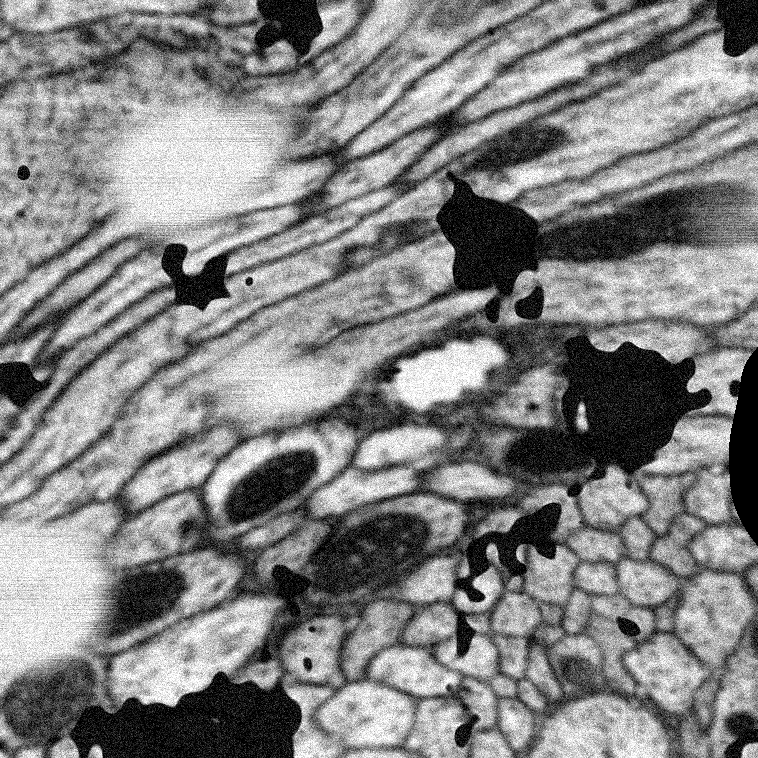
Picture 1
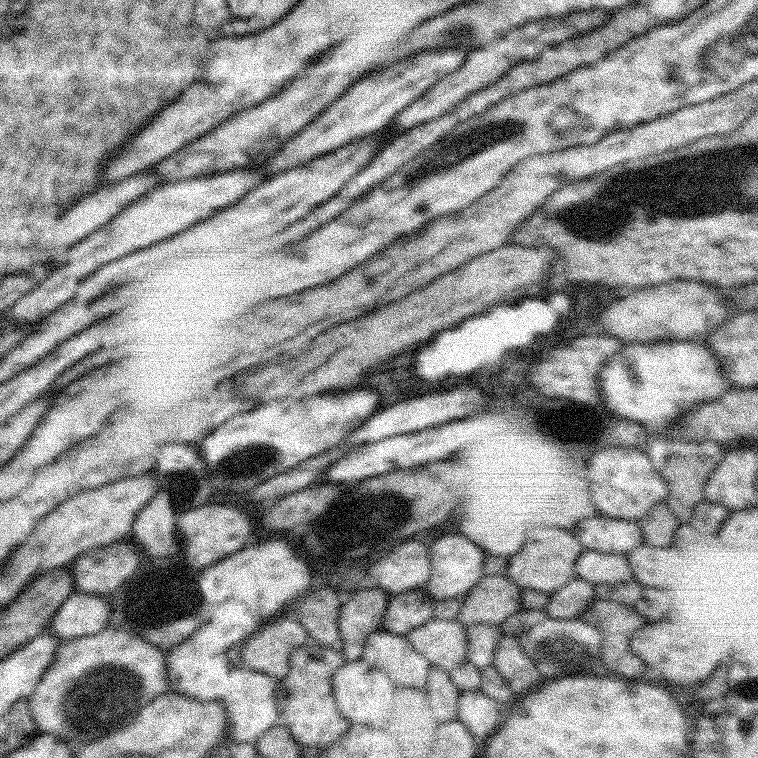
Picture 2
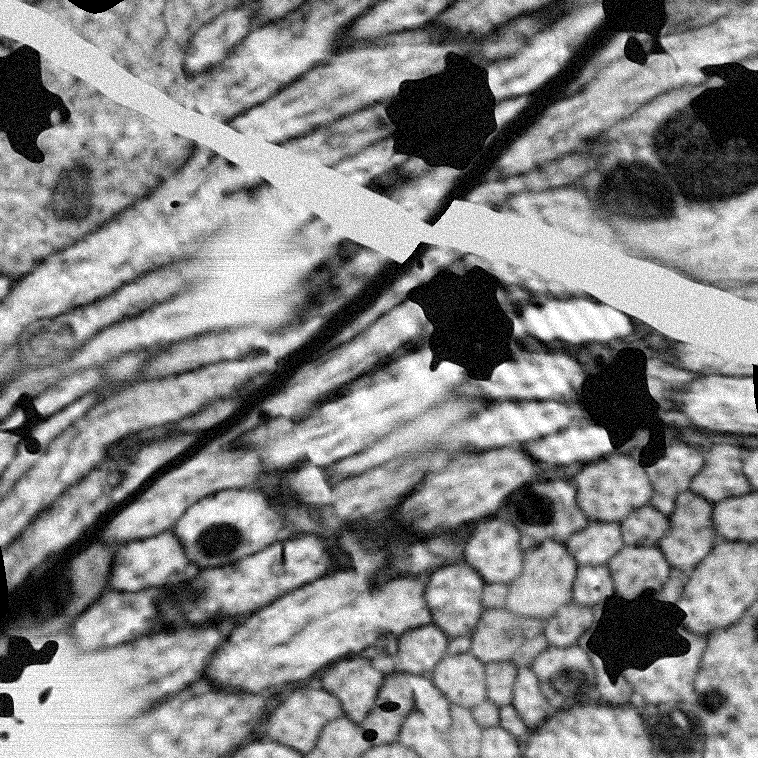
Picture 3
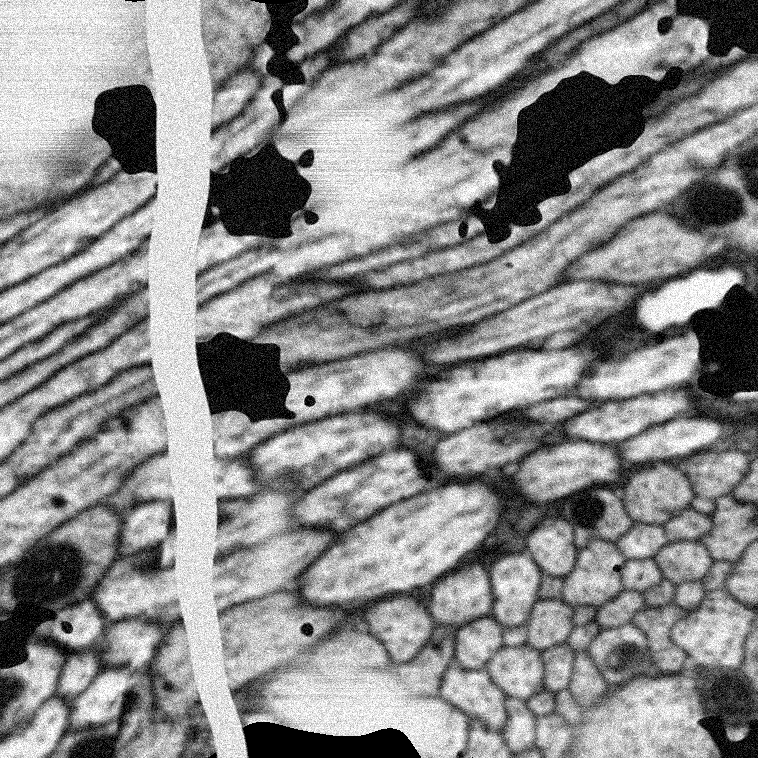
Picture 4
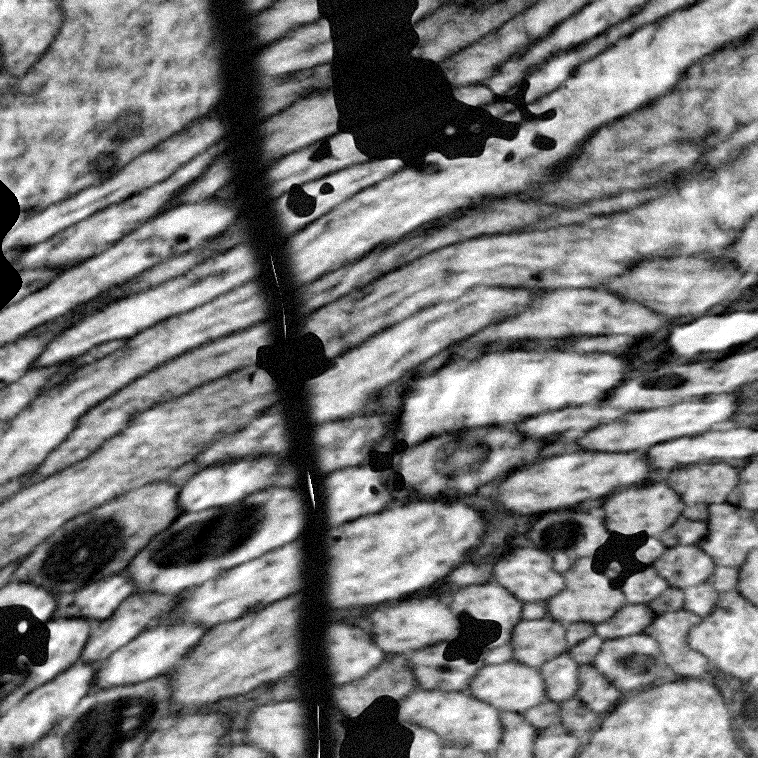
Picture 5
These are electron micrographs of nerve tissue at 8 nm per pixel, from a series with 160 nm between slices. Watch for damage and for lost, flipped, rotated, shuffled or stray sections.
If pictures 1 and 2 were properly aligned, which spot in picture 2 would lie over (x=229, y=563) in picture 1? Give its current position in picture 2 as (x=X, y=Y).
(x=212, y=528)

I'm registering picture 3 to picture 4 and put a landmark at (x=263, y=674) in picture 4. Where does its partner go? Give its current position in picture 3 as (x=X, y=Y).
(x=231, y=752)

